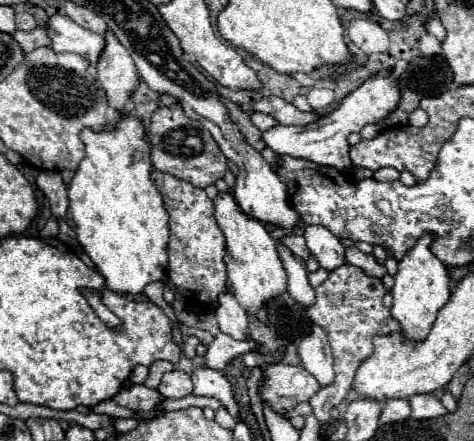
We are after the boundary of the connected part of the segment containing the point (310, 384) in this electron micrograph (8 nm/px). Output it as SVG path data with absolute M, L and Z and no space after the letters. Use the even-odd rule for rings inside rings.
M264 364L266 382L262 390L262 400L266 400L276 412L290 410L300 402L308 402L318 390L318 380L302 366L286 364Z

